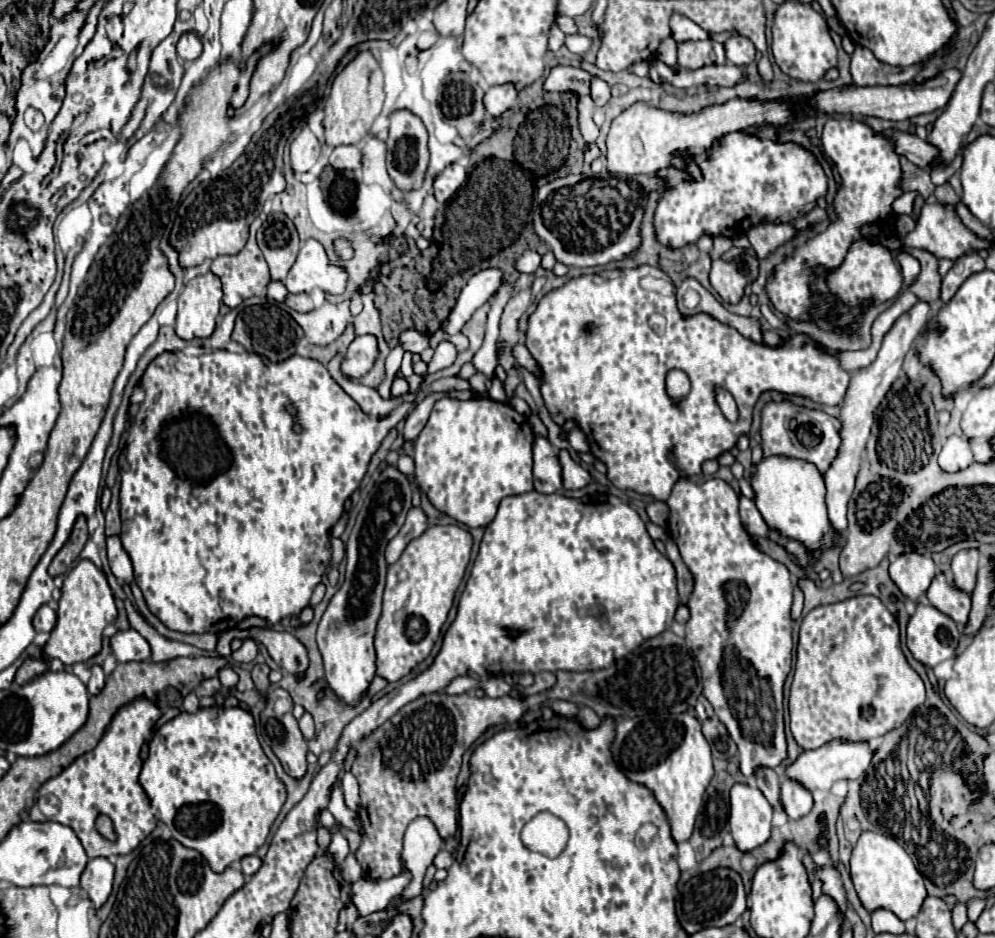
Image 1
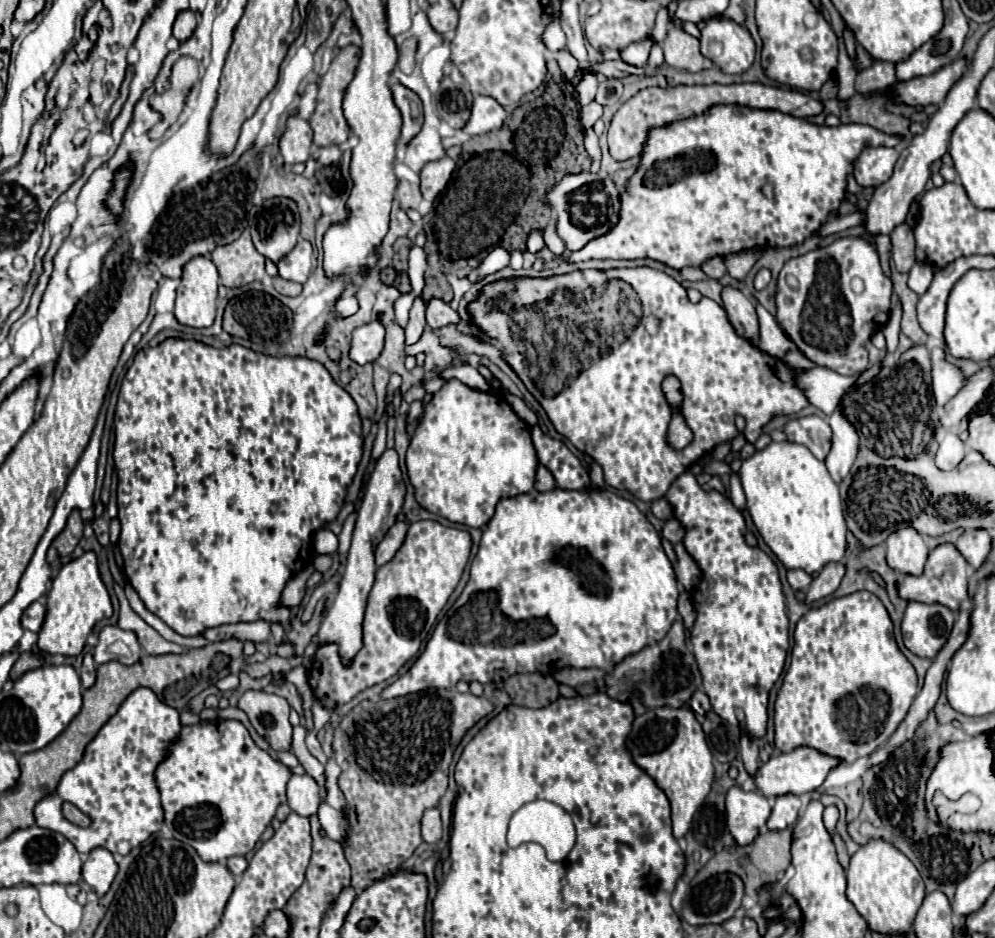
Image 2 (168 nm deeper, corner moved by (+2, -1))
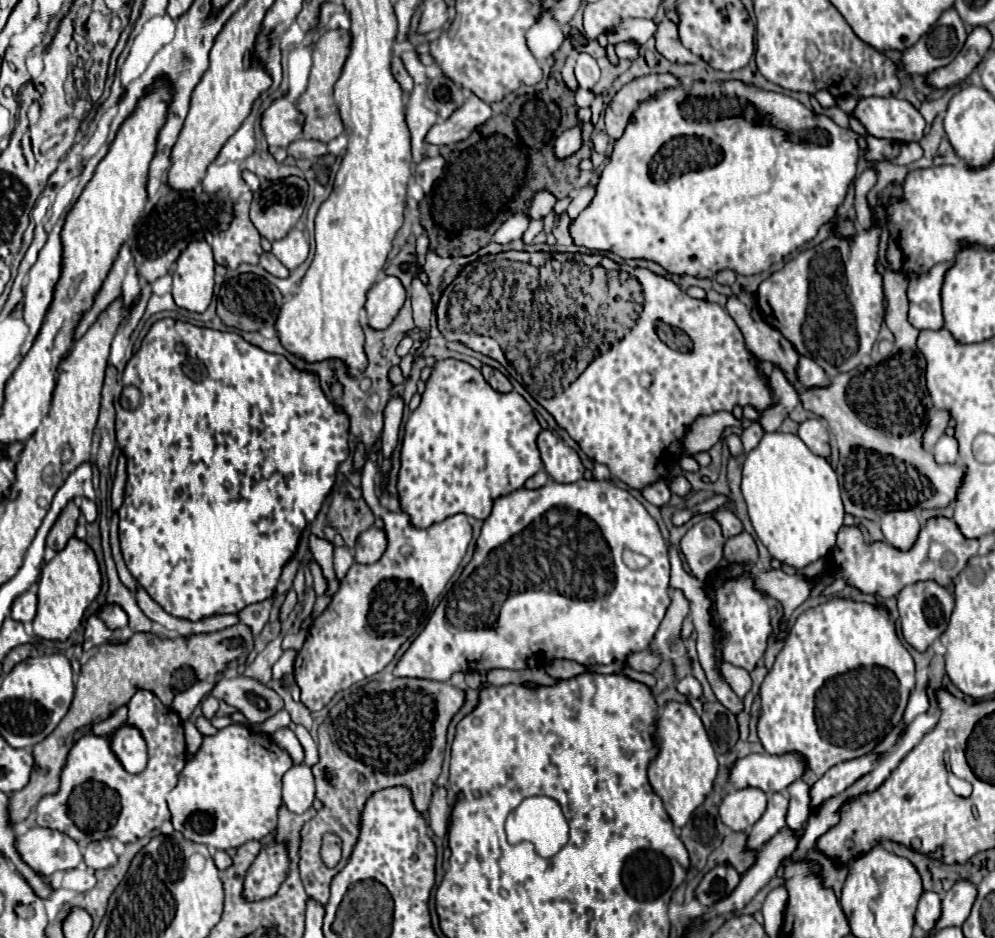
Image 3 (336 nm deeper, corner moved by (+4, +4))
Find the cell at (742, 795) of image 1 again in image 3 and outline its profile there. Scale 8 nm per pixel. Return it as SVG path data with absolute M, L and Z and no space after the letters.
M744 788L724 796L720 804L720 818L726 826L742 832L756 824L756 820L766 810L768 796L758 788Z

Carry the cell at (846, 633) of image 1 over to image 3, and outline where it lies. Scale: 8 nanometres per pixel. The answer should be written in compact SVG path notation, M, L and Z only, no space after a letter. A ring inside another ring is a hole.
M832 598L802 612L790 628L784 648L760 688L762 716L758 720L758 736L768 754L796 750L806 758L808 768L822 776L844 760L872 752L884 740L884 734L900 724L912 688L914 660L900 644L890 612L884 606L872 606L868 602ZM868 668L878 668L878 674L866 674Z

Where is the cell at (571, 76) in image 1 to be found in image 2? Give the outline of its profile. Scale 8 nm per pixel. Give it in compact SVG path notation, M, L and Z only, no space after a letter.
M602 61L600 65L594 65L594 71L596 73L602 73L606 77L626 77L626 75L644 75L646 71L644 69L638 69L638 67L632 67L624 61Z

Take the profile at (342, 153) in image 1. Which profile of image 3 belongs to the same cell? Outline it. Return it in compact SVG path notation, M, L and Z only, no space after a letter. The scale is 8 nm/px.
M298 138L296 142L292 142L288 146L288 154L294 156L294 158L310 158L310 156L324 156L328 152L326 144L324 142L318 142L318 140L304 140L304 138Z

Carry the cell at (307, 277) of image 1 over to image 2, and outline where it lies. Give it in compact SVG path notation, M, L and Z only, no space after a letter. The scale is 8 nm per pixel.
M298 239L296 247L278 261L278 273L284 279L304 283L312 269L312 245L306 239Z

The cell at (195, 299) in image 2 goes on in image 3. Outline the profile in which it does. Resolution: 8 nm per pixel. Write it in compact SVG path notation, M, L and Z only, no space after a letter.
M206 240L192 242L176 260L172 296L178 308L206 312L214 298L214 258Z

